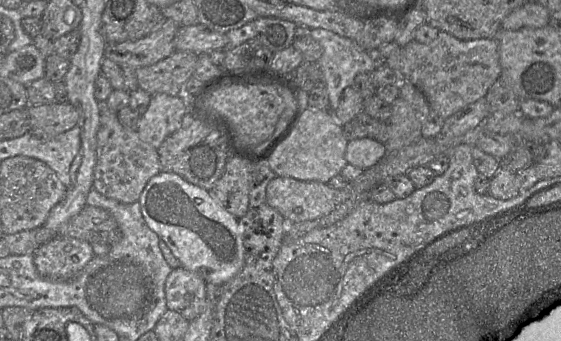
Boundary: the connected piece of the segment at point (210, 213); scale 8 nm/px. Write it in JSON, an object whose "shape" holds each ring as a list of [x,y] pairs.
{"shape":[[[161,172],[149,180],[139,199],[149,226],[170,248],[181,266],[200,275],[207,284],[222,286],[235,277],[245,263],[243,234],[235,216],[224,209],[210,191],[192,185],[175,173]]]}

